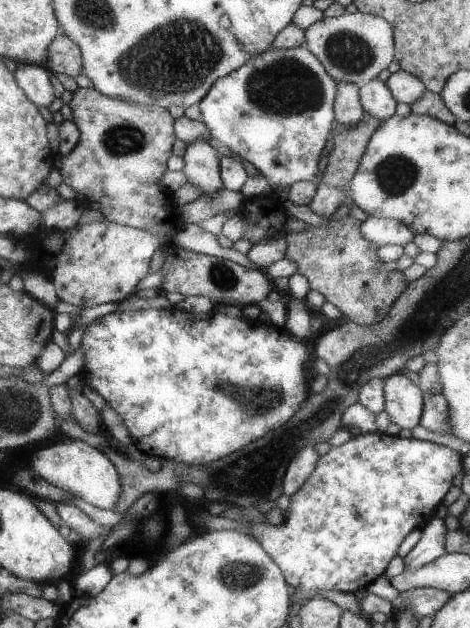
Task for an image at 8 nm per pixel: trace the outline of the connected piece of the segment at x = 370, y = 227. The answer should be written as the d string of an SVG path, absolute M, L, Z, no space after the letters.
M368 216L362 223L363 237L379 247L387 244L407 245L416 233L406 224L393 218Z

